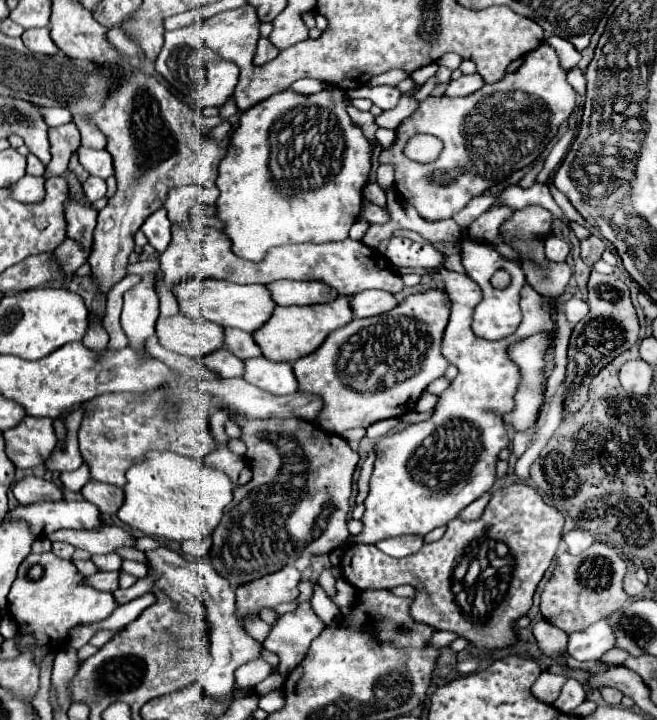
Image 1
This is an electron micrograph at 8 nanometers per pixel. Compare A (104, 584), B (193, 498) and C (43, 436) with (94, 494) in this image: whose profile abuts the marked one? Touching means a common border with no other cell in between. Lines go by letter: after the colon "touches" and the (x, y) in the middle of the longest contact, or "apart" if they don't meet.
A: apart
B: touches (122, 502)
C: apart

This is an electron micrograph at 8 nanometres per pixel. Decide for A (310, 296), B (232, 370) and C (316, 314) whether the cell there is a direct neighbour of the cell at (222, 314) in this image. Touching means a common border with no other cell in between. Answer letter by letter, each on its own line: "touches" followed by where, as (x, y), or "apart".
A: touches (271, 295)
B: apart
C: touches (266, 322)

